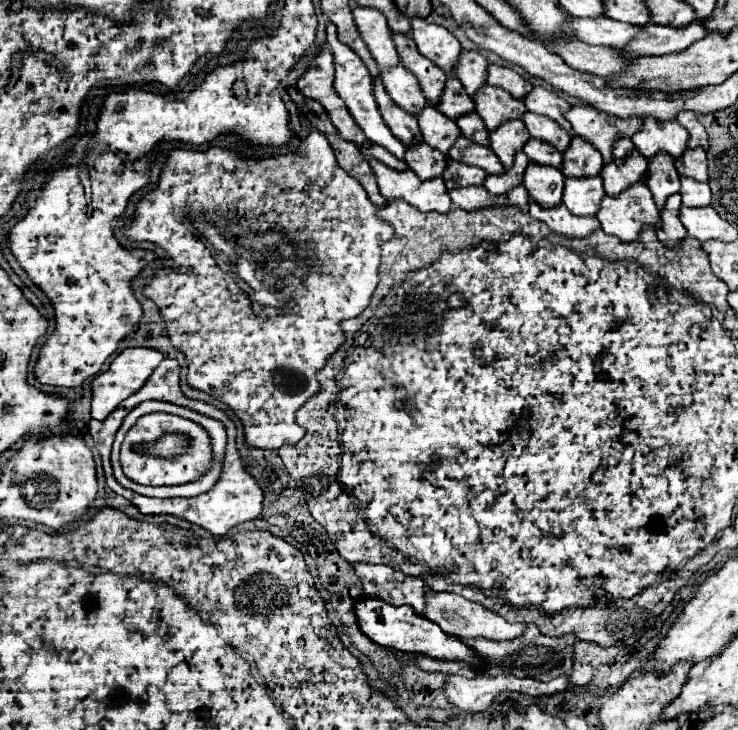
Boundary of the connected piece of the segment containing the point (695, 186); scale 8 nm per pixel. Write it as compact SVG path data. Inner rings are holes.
M680 178L680 194L682 194L682 204L684 206L708 206L710 204L710 188L708 184L700 184L694 178Z

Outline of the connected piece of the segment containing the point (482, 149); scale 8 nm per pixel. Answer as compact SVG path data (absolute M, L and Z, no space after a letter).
M460 136L454 142L454 146L448 150L448 156L452 160L458 160L458 162L464 162L470 166L478 166L478 168L486 170L486 174L502 174L504 172L504 168L498 162L498 156L488 146L470 142L464 136Z

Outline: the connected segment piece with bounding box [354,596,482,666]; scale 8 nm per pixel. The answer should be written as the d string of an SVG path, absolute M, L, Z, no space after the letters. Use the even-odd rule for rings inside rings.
M362 596L362 600L358 600L354 604L354 614L356 614L358 626L362 628L362 634L366 634L372 642L376 642L380 646L394 648L400 652L412 652L412 654L430 654L434 658L464 660L464 662L470 662L476 666L482 664L480 658L474 658L474 654L470 654L470 650L466 650L466 646L462 644L460 638L444 634L438 626L434 626L434 622L426 622L426 618L414 614L414 610L410 610L410 606L390 606L388 602L382 602L378 598Z

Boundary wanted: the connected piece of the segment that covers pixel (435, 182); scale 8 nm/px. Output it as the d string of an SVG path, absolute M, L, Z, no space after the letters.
M370 158L368 160L376 178L380 194L386 200L404 198L412 206L416 206L420 212L450 212L450 196L442 182L442 178L430 178L420 180L410 168L408 170L394 170L388 168L384 162Z

